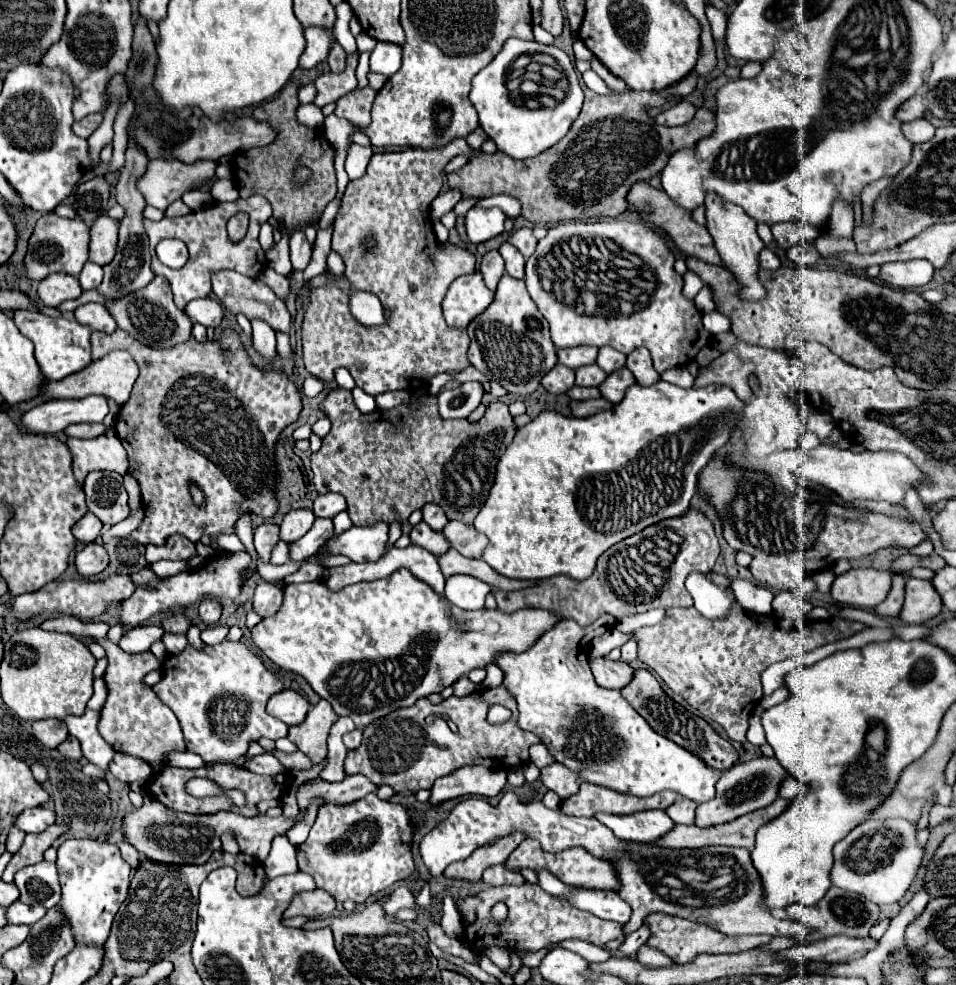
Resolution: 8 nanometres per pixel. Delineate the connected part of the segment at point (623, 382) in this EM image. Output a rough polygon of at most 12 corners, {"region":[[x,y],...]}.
{"region":[[626,367],[606,377],[600,393],[610,403],[620,403],[636,379]]}

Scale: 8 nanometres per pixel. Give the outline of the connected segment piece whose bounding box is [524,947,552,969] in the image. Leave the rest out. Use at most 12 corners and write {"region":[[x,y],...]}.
{"region":[[552,947],[540,949],[540,953],[524,953],[524,965],[536,969],[542,957]]}

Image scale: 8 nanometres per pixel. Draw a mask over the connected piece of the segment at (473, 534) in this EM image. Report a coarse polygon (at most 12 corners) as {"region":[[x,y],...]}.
{"region":[[462,521],[442,531],[464,557],[480,557],[488,537]]}

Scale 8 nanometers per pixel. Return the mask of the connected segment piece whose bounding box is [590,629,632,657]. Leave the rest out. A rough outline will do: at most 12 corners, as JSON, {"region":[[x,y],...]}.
{"region":[[618,629],[594,637],[590,645],[592,657],[608,657],[622,647],[632,635]]}

